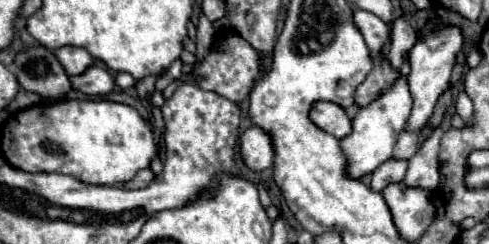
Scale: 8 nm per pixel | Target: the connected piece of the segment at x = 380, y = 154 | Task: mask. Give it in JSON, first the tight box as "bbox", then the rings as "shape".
{"bbox":[341,57,411,179],"shape":[[[409,57],[403,58],[401,69],[399,69],[399,77],[395,79],[395,83],[391,87],[387,87],[385,91],[379,93],[379,97],[375,101],[371,101],[367,107],[359,109],[359,113],[353,119],[353,133],[341,139],[341,149],[347,157],[349,163],[349,175],[359,179],[363,175],[373,173],[373,169],[377,169],[383,161],[387,161],[393,153],[393,145],[397,141],[397,135],[405,129],[409,113],[411,113],[411,93],[409,93],[409,85],[407,85],[407,75],[410,72]]]}

